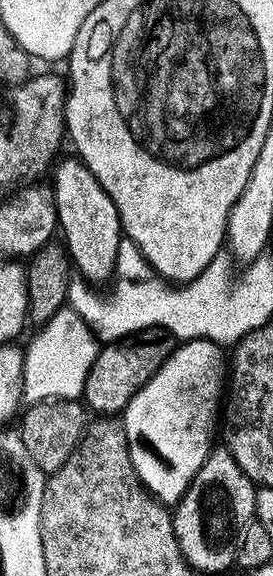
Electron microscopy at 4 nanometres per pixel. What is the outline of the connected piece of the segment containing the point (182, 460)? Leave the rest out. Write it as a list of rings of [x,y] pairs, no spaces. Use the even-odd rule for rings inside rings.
[[[205,338],[184,341],[121,414],[135,473],[165,506],[179,502],[213,446],[211,430],[219,416],[226,372],[227,354],[222,345]]]

